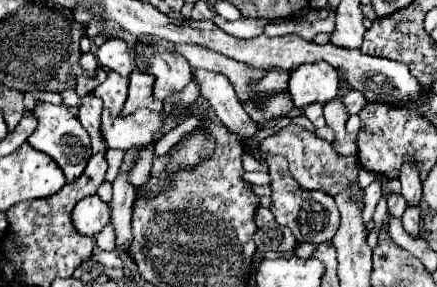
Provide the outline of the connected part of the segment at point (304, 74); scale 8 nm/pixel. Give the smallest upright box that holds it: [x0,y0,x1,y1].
[289,63,339,107]

